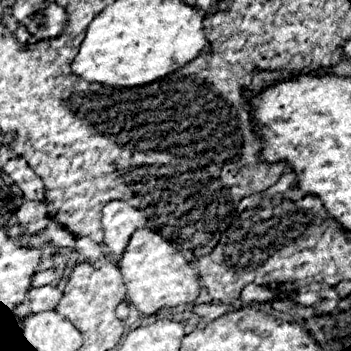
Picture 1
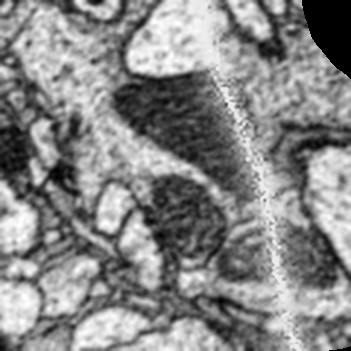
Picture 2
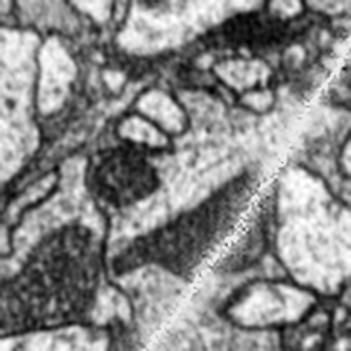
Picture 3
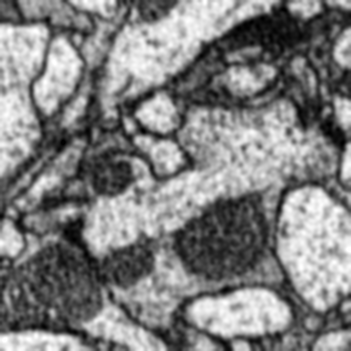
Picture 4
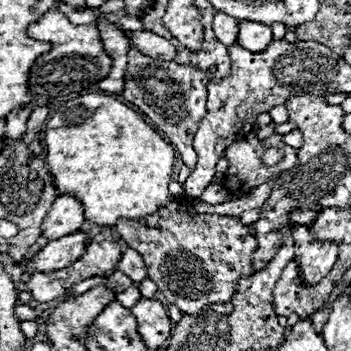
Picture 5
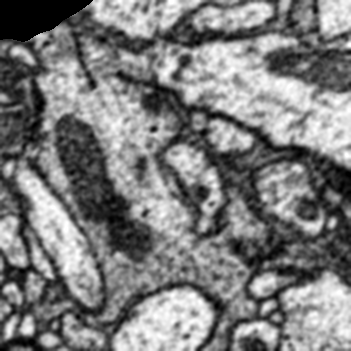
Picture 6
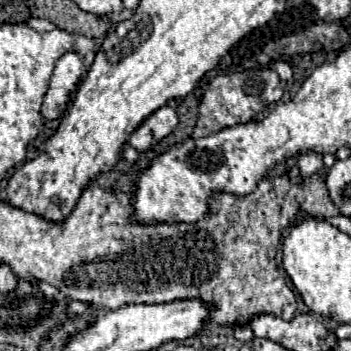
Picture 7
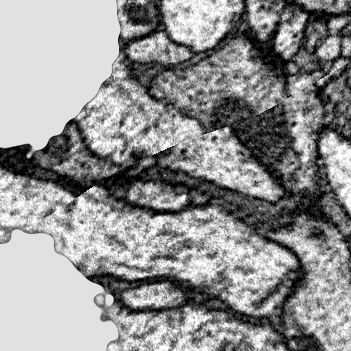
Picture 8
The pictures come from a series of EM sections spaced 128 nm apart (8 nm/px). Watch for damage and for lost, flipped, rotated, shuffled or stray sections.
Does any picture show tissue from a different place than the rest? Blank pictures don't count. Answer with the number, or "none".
5

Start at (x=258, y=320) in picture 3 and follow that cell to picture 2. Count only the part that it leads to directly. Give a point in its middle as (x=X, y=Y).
(x=254, y=23)

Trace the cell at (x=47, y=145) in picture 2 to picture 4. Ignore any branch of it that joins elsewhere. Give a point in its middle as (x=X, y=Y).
(x=241, y=81)

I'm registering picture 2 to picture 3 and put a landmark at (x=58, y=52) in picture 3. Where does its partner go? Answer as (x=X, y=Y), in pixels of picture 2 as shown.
(x=91, y=325)

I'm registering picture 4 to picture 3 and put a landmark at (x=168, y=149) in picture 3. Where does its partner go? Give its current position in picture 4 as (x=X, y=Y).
(x=166, y=146)

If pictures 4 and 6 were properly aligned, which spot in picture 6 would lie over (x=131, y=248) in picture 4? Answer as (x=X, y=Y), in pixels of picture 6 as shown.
(x=100, y=149)

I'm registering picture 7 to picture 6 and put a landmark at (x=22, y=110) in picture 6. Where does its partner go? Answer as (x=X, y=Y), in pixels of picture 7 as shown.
(x=53, y=288)

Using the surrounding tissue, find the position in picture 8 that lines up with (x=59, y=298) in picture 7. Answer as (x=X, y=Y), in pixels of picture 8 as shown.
(x=345, y=237)

